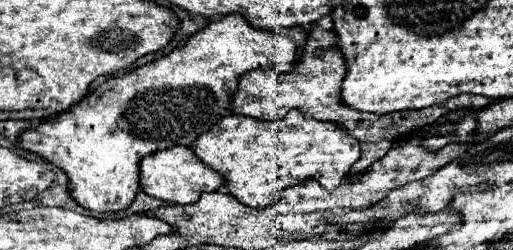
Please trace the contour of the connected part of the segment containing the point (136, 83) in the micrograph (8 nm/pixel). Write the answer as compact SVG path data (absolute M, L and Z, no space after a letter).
M221 16L193 34L183 48L177 48L169 56L135 68L123 76L111 78L107 82L109 88L103 86L75 104L69 112L51 116L37 128L23 131L16 144L63 168L69 176L71 196L79 200L77 204L81 204L83 208L89 208L93 212L125 210L135 200L135 192L139 190L139 164L147 154L177 144L193 146L193 142L219 118L231 114L231 100L243 74L255 68L291 72L295 60L299 60L299 52L303 52L305 42L307 32L303 28L285 28L283 32L257 30L251 28L251 24L243 20L243 16Z

